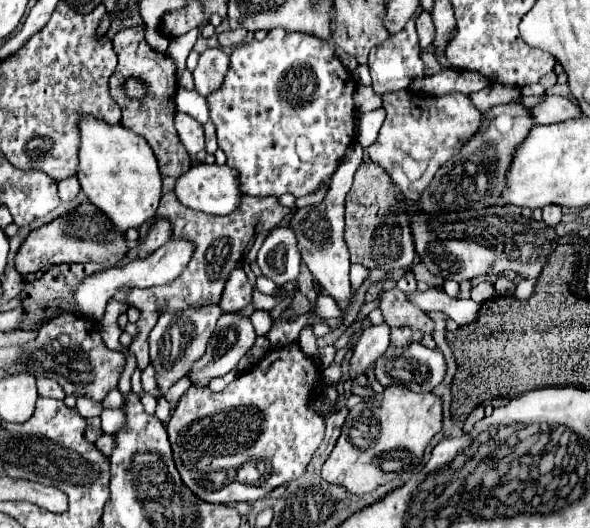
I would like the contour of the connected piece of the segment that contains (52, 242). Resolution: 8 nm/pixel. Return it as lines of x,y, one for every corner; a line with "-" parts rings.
90,202
78,206
72,214
66,214
52,224
30,232
26,242
16,254
16,268
22,274
46,272
50,266
64,262
100,262
100,264
116,264
128,250
124,234
114,230
106,216
100,210
94,210

